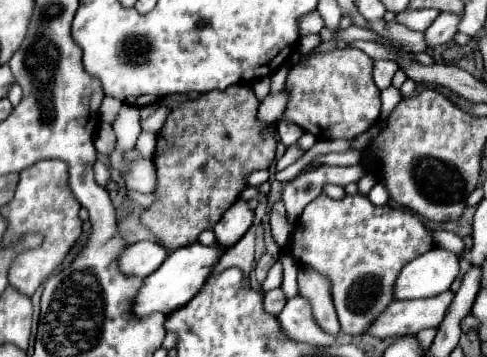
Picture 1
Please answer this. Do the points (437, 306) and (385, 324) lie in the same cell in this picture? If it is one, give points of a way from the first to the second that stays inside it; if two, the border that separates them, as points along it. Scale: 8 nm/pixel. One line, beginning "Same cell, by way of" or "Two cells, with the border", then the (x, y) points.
Same cell, by way of (410, 315)

